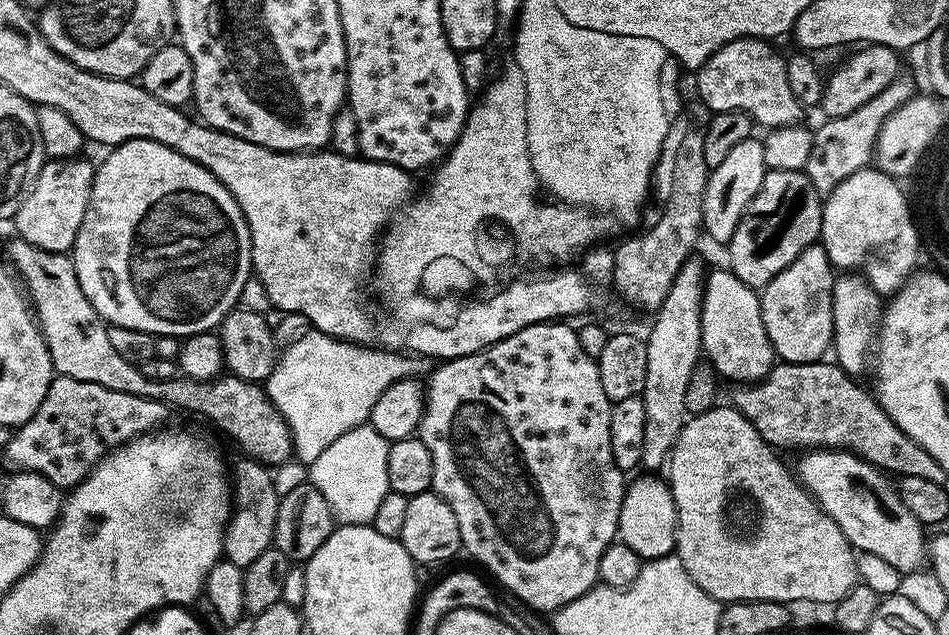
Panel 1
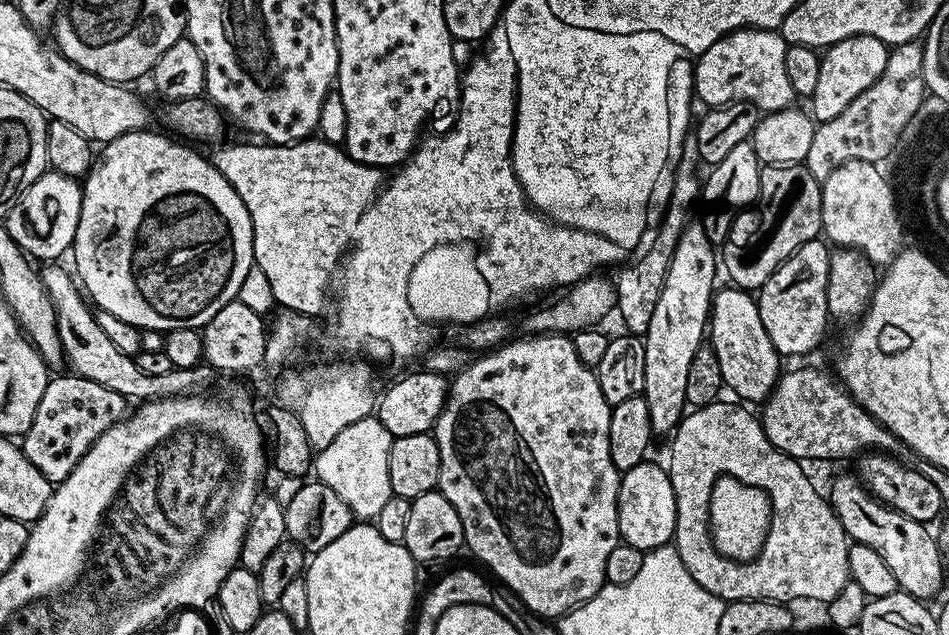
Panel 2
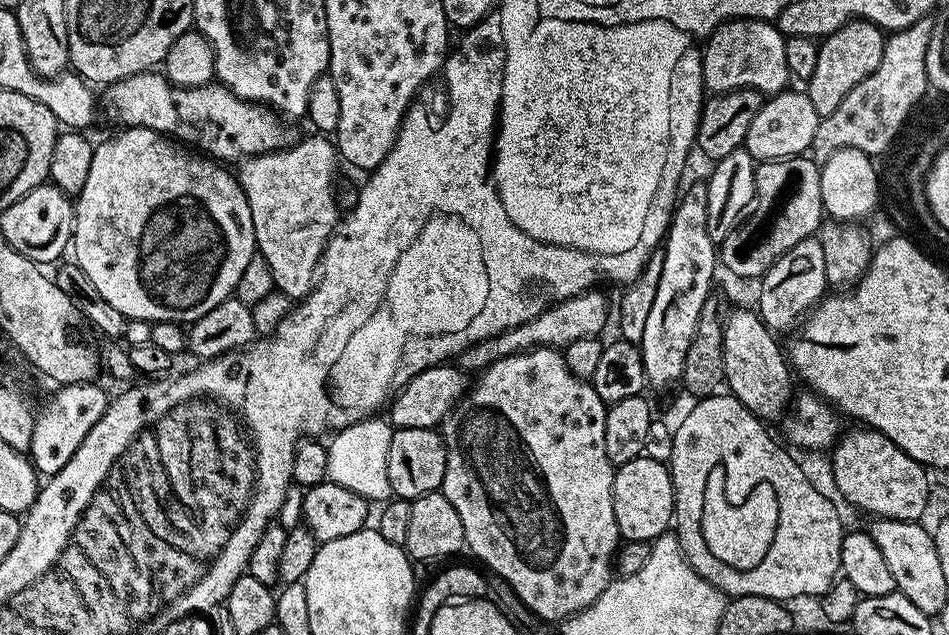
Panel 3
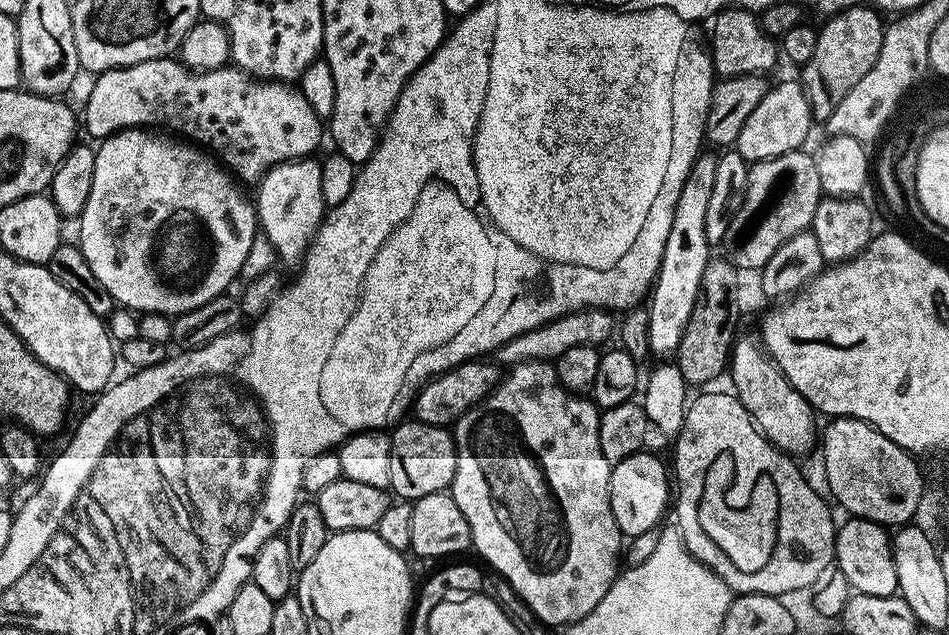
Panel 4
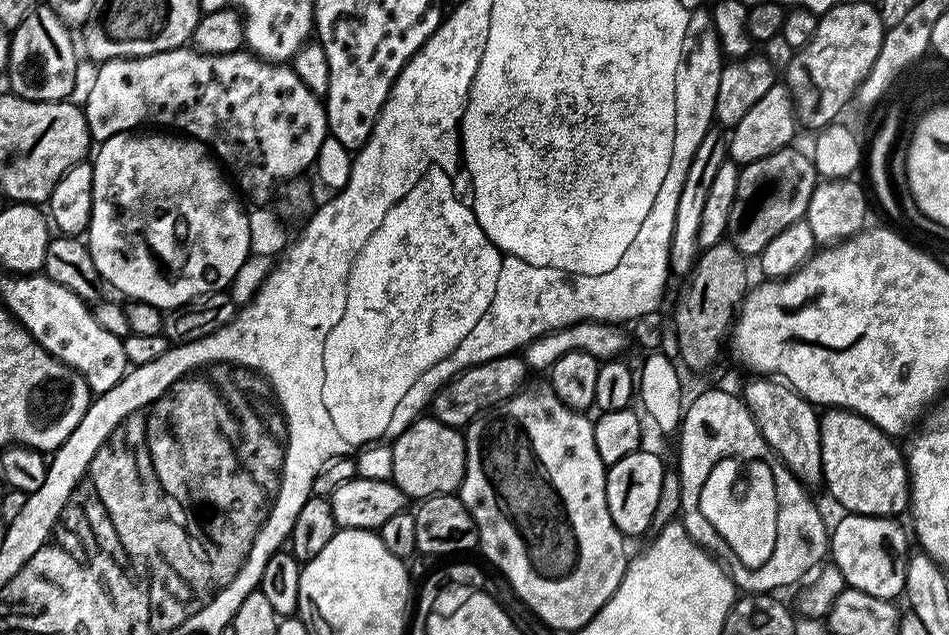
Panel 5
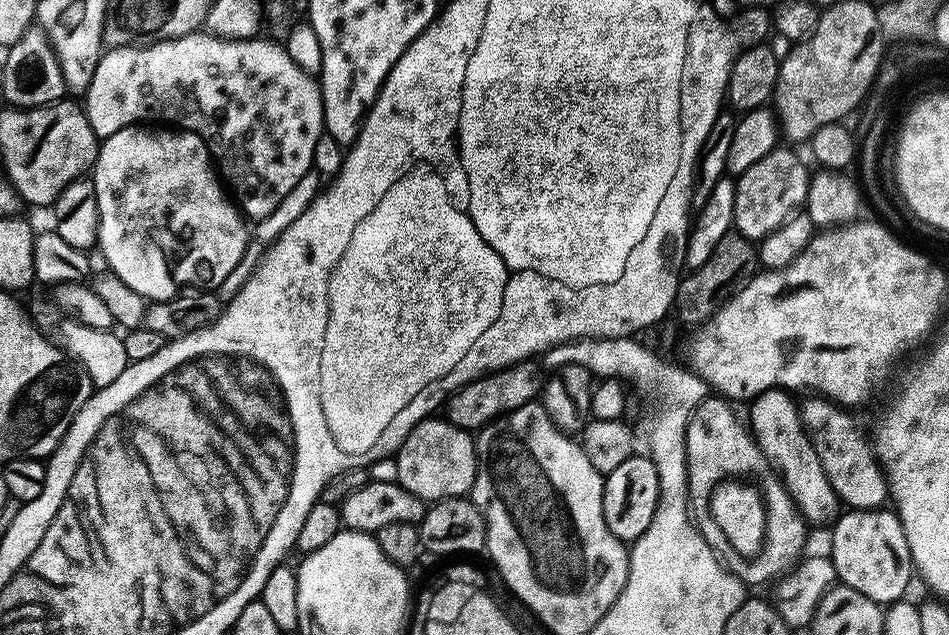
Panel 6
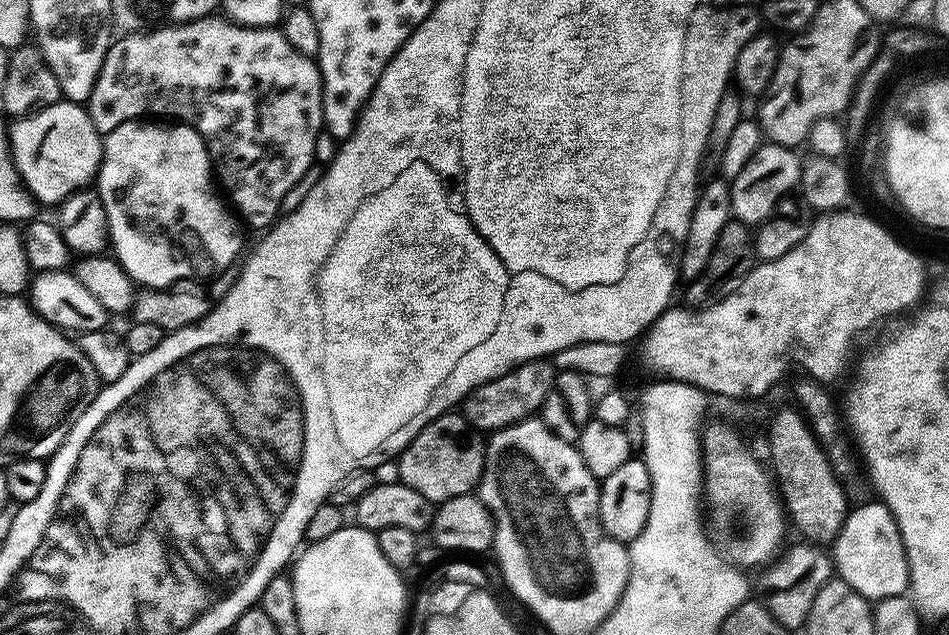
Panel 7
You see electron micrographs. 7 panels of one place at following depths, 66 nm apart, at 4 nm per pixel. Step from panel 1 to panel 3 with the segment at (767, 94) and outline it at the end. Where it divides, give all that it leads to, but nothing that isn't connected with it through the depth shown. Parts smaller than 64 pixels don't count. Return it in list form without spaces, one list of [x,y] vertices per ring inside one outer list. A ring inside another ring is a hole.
[[[727,20],[703,41],[702,70],[704,87],[712,94],[739,88],[758,90],[765,94],[783,92],[790,84],[786,66],[786,37],[771,20]]]

